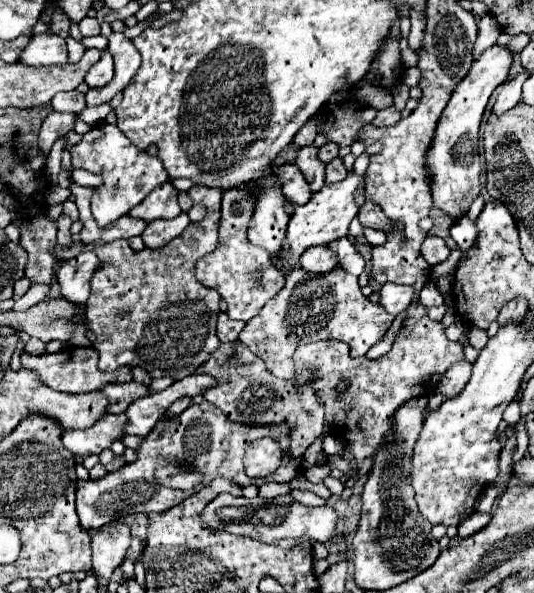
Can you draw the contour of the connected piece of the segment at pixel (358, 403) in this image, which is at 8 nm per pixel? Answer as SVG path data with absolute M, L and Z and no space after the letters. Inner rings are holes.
M416 297L406 311L408 311L408 319L404 321L392 349L374 361L366 357L352 359L348 355L346 343L342 341L316 341L316 343L302 345L294 352L296 371L300 373L296 377L296 383L318 387L318 395L322 395L322 403L326 403L326 421L340 427L340 431L344 431L346 427L344 431L344 441L348 443L346 455L328 457L328 465L332 469L340 469L344 475L356 473L356 469L350 469L352 461L356 461L358 465L362 463L362 459L374 455L384 435L392 427L394 409L398 409L410 397L430 393L440 383L446 369L456 361L464 359L462 345L448 341L448 337L444 335L444 325L440 321L432 321L426 315L426 307L418 305ZM306 363L314 363L320 367L320 377L316 381L308 379L308 371L304 371ZM342 379L350 381L350 387L340 397L336 397L336 385Z

